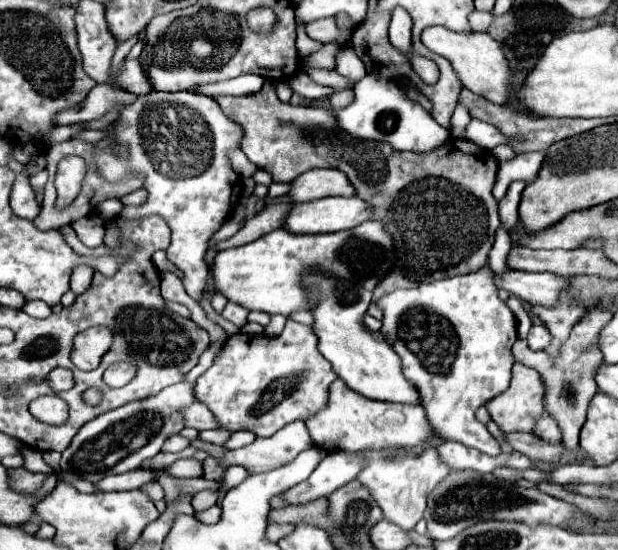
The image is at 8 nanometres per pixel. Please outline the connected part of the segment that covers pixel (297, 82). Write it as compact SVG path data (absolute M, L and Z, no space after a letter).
M300 71L296 73L290 80L290 86L293 92L298 93L304 98L317 100L321 98L329 98L335 90L333 88L320 86L314 83L308 73Z

